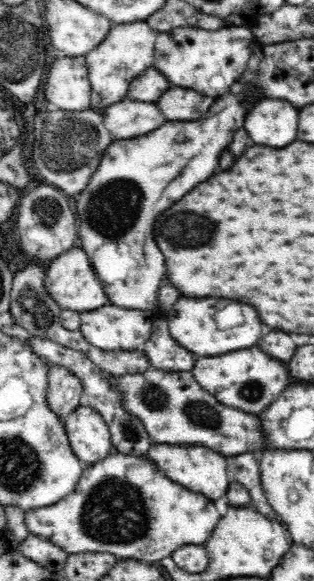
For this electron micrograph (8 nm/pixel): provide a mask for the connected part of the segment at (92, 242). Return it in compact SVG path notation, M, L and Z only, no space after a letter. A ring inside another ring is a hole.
M228 95L228 97L224 97L224 99L218 99L212 107L210 107L210 111L202 117L202 119L198 119L198 121L192 121L192 123L180 123L180 121L166 121L162 127L158 127L156 131L152 131L152 133L148 133L148 135L141 135L132 139L125 140L114 140L110 145L105 149L105 153L102 154L102 161L98 164L96 171L91 175L89 182L85 185L85 188L73 199L73 208L76 213L77 220L77 232L80 238L80 243L82 243L81 248L89 255L90 260L92 261L92 255L96 253L96 249L100 249L102 245L106 245L106 243L110 243L110 241L116 241L116 243L127 243L130 249L130 254L132 258L136 260L138 265L130 269L132 273L126 273L126 279L124 281L116 281L116 283L103 283L103 287L105 288L106 295L109 297L109 303L112 305L117 305L118 307L125 307L126 309L142 309L144 311L150 311L155 307L160 305L158 302L158 289L160 289L160 285L162 285L162 279L164 275L166 275L166 261L164 261L164 254L160 251L158 244L154 241L153 231L156 215L160 215L164 209L168 209L171 205L174 205L180 197L184 197L190 189L194 189L198 183L202 183L202 181L206 181L208 177L210 177L210 173L214 173L216 171L216 167L218 167L218 157L220 157L220 153L226 149L226 145L230 143L230 139L232 139L232 135L234 135L234 131L236 129L240 129L242 127L242 123L244 123L244 115L248 113L248 109L252 107L254 103L252 101L248 101L248 97L244 99L242 95ZM178 133L182 133L184 137L186 137L186 141L184 143L176 143L176 135Z

